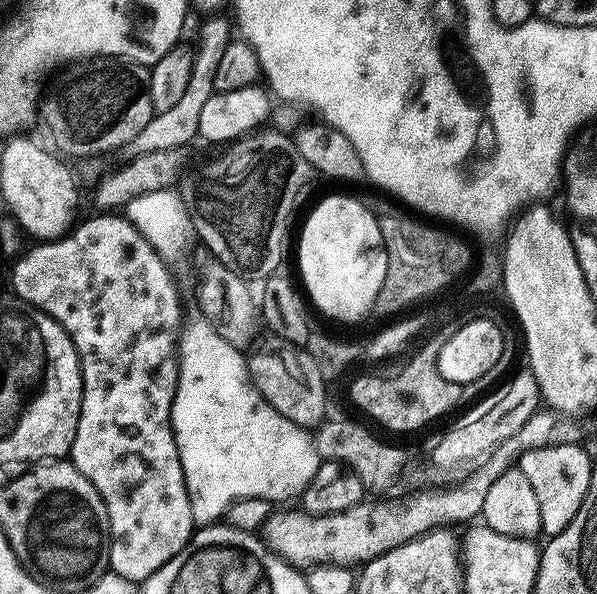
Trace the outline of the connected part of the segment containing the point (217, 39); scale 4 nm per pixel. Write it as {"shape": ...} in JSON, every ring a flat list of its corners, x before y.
{"shape":[[207,18,202,21,204,24,199,28,199,44,197,43,197,53,193,62,193,74,189,74,189,86,185,86,185,94,181,94,180,100,175,105,169,106,169,110,156,114,149,122,149,126,145,126,141,134,137,134,137,138,129,145,132,153,152,152,158,148,183,148,191,139,199,136,201,109,217,91,215,87,217,66,221,62,221,54,225,54,227,45,233,39,232,21,219,19,223,18]]}

